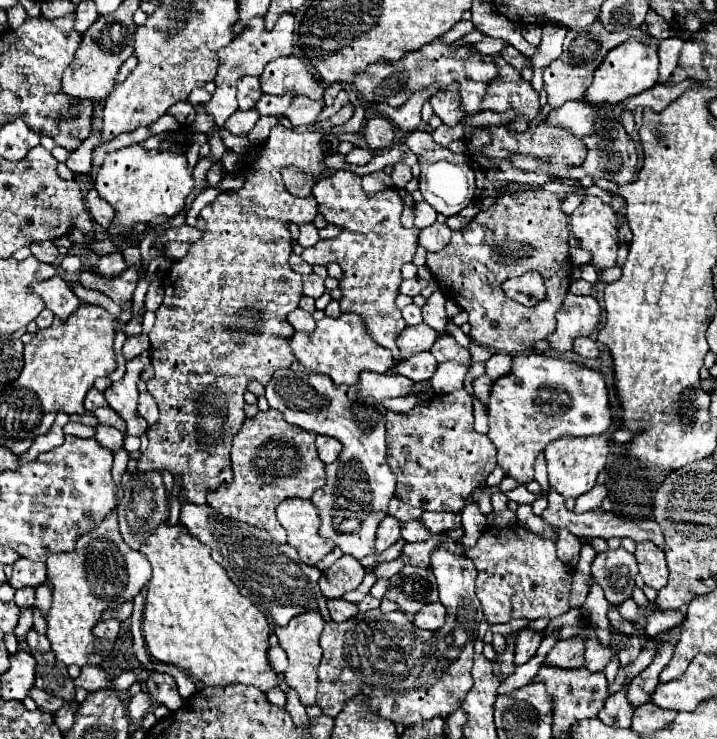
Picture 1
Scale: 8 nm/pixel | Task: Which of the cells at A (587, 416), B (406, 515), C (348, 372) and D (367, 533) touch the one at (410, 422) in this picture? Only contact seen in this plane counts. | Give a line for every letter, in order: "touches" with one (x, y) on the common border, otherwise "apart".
A: touches (494, 446)
B: touches (409, 504)
C: apart
D: touches (385, 455)

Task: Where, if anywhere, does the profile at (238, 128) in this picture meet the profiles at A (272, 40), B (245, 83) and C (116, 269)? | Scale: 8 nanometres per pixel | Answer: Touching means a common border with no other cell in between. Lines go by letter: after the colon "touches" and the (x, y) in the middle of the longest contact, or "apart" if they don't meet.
A: touches (229, 116)
B: touches (245, 110)
C: apart

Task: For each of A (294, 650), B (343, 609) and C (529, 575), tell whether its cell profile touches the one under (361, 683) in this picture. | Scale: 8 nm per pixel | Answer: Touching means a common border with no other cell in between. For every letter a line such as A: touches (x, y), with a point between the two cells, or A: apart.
A: touches (320, 662)
B: touches (346, 620)
C: touches (475, 581)

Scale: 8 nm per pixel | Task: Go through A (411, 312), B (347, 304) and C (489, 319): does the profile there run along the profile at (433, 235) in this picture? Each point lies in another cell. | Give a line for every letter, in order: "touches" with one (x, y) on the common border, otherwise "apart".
A: apart
B: touches (422, 228)
C: touches (443, 246)

